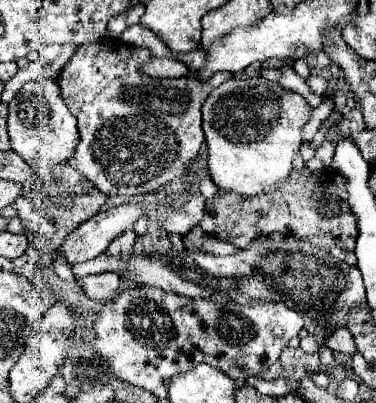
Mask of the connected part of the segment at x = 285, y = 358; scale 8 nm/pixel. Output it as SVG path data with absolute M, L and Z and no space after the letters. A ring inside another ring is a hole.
M286 347L276 364L260 374L260 378L274 380L274 378L286 378L286 380L296 380L300 382L302 378L318 371L320 365L319 354L309 354L300 348Z

